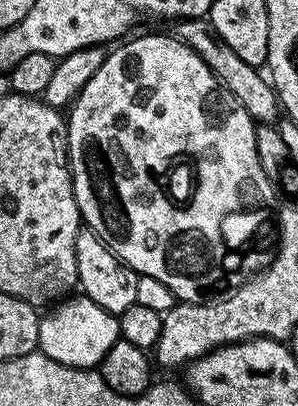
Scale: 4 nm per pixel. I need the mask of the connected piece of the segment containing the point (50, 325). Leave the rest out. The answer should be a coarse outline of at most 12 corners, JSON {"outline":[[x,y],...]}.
{"outline":[[83,294],[39,324],[41,353],[97,367],[119,341],[119,317]]}

